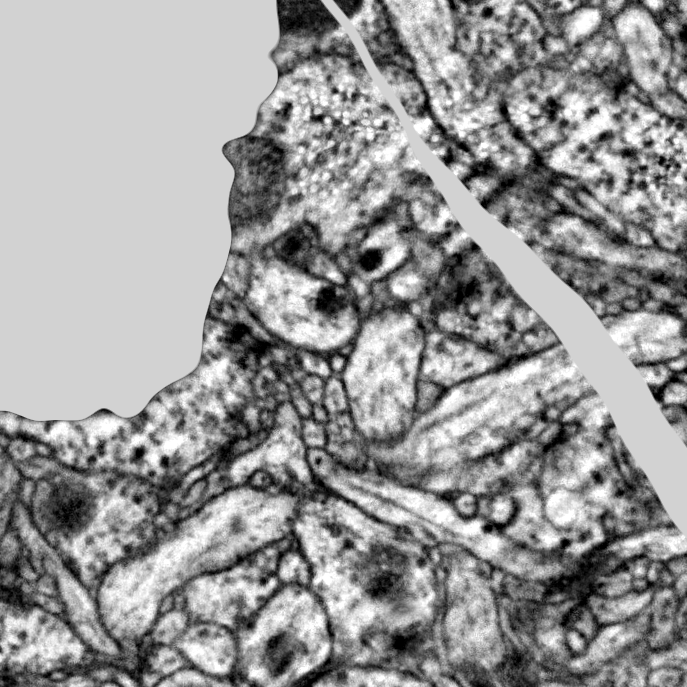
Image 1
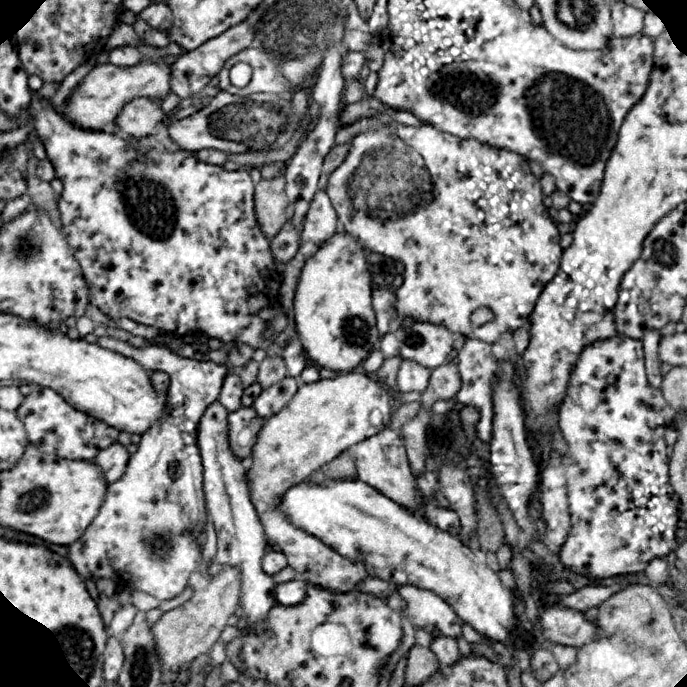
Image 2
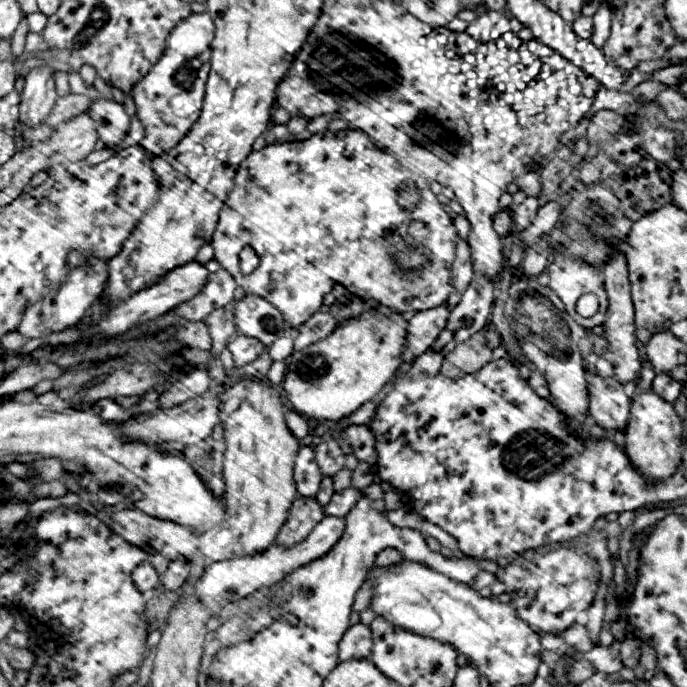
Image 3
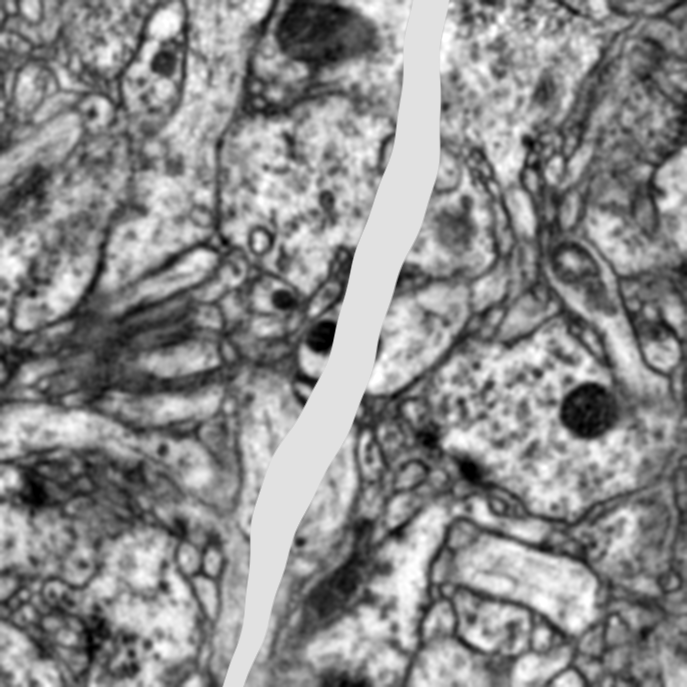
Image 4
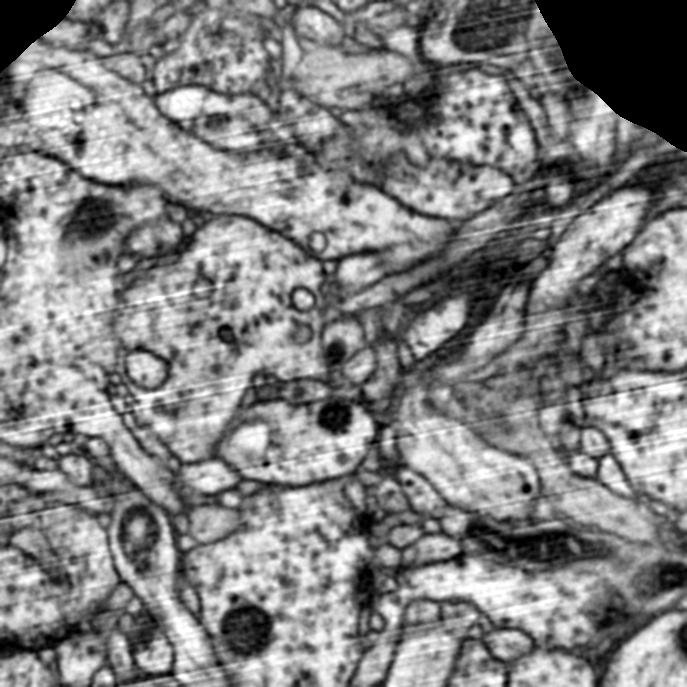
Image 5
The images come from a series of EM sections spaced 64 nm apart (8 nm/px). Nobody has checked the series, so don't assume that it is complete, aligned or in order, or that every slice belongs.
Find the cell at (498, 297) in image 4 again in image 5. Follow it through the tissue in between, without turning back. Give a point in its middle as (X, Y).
(209, 479)

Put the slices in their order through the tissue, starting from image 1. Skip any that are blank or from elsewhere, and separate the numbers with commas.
1, 2, 3, 4, 5

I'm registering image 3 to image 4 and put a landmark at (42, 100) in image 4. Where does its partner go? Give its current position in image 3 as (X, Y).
(55, 102)

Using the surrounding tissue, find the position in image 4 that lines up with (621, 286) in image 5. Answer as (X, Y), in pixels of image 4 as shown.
(46, 482)

